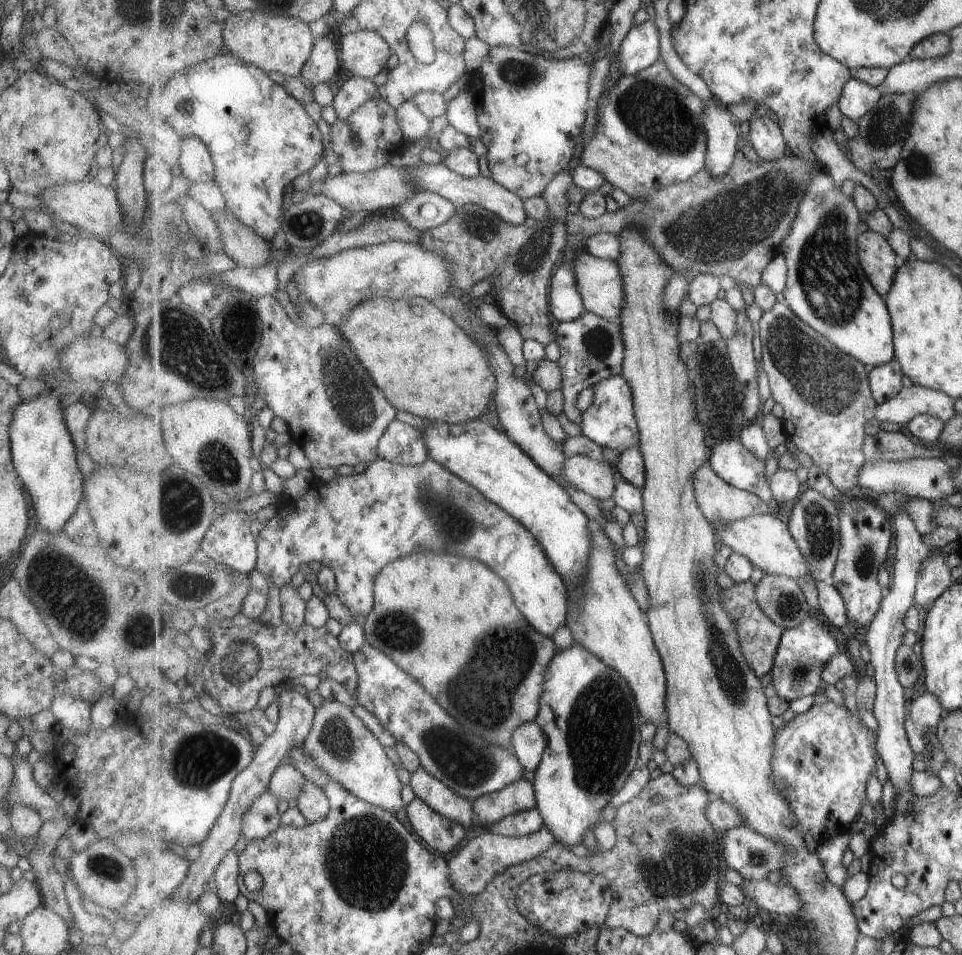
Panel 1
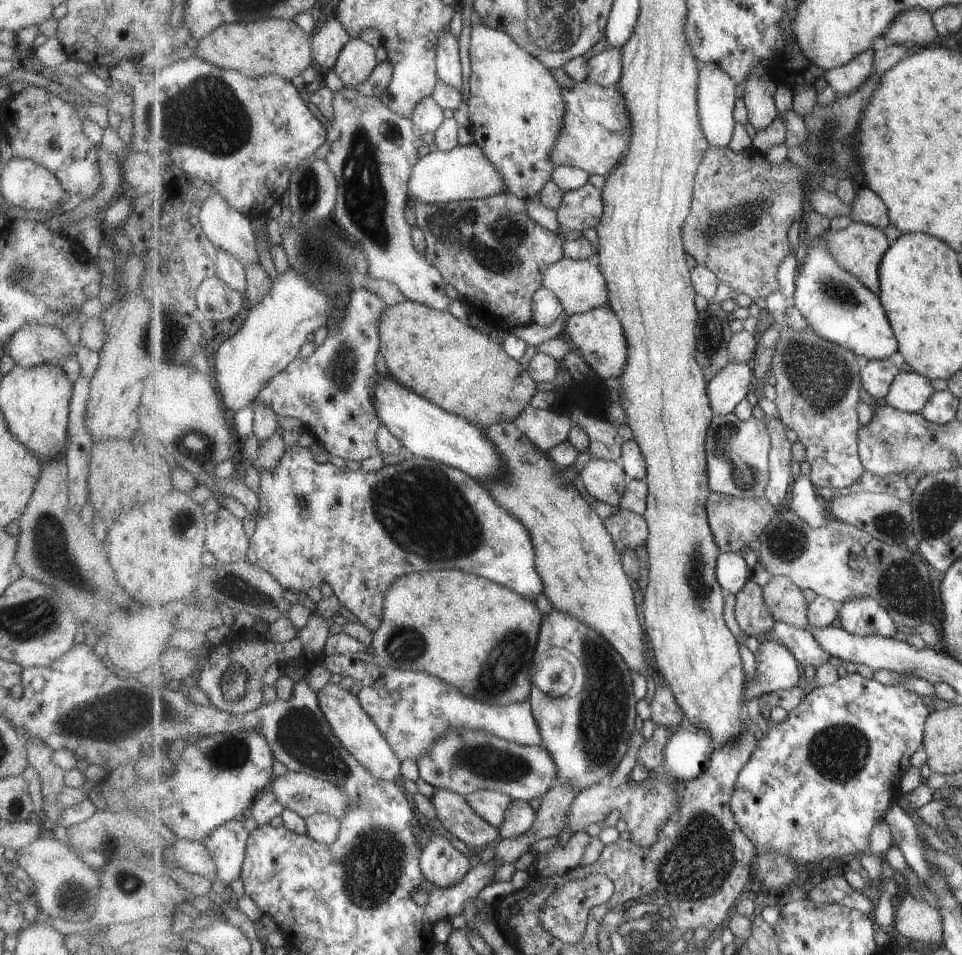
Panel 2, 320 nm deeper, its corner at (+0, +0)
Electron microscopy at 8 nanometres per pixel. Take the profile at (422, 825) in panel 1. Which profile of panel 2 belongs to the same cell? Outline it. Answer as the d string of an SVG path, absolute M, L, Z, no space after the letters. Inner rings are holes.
M433 833L422 850L420 865L427 880L444 889L463 882L471 870L469 858L447 838L436 833Z

